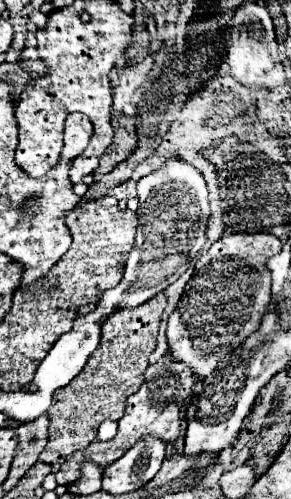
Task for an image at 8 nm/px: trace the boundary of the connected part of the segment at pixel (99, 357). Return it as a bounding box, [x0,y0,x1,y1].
[39,292,167,472]

